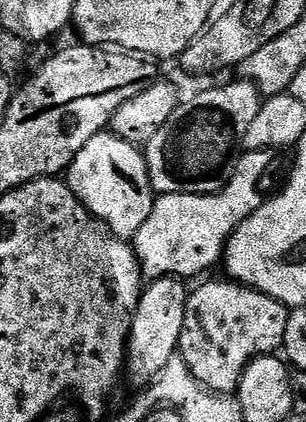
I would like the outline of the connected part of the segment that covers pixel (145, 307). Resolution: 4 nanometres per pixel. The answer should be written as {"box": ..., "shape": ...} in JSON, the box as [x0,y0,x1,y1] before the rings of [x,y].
{"box":[125,277,190,387],"shape":[[[160,277],[142,288],[141,299],[129,332],[129,349],[125,353],[127,381],[137,387],[148,387],[179,353],[179,335],[183,335],[183,319],[187,315],[190,286],[179,277]]]}

